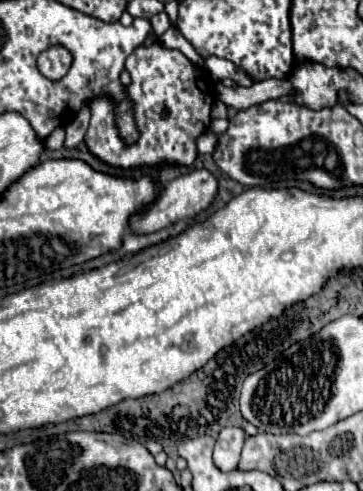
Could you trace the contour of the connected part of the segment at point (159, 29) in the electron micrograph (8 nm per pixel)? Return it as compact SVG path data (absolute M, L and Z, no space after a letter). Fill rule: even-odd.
M153 16L151 18L151 26L153 26L153 32L147 36L147 40L145 40L145 44L149 46L151 42L155 42L167 28L171 28L171 22L169 22L169 18L167 16Z

